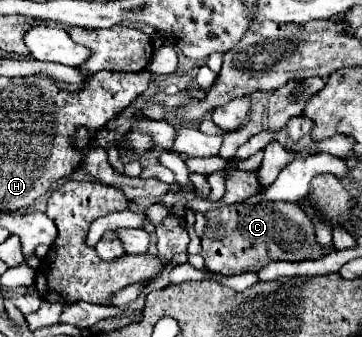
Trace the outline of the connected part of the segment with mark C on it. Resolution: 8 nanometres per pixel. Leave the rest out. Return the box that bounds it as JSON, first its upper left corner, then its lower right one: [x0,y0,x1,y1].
[201,194,335,276]

